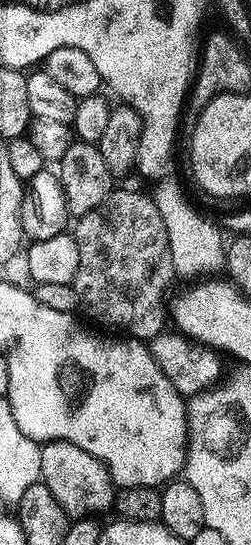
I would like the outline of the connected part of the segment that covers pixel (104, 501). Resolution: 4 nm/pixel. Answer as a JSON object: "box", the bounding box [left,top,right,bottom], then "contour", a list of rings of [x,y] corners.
{"box":[39,442,115,520],"contour":[[[44,442],[41,446],[41,472],[39,477],[53,492],[57,504],[65,508],[68,519],[91,520],[95,514],[110,511],[115,505],[115,481],[107,470],[107,464],[97,460],[97,456],[89,456],[85,448],[77,448],[77,444],[68,442]]]}

